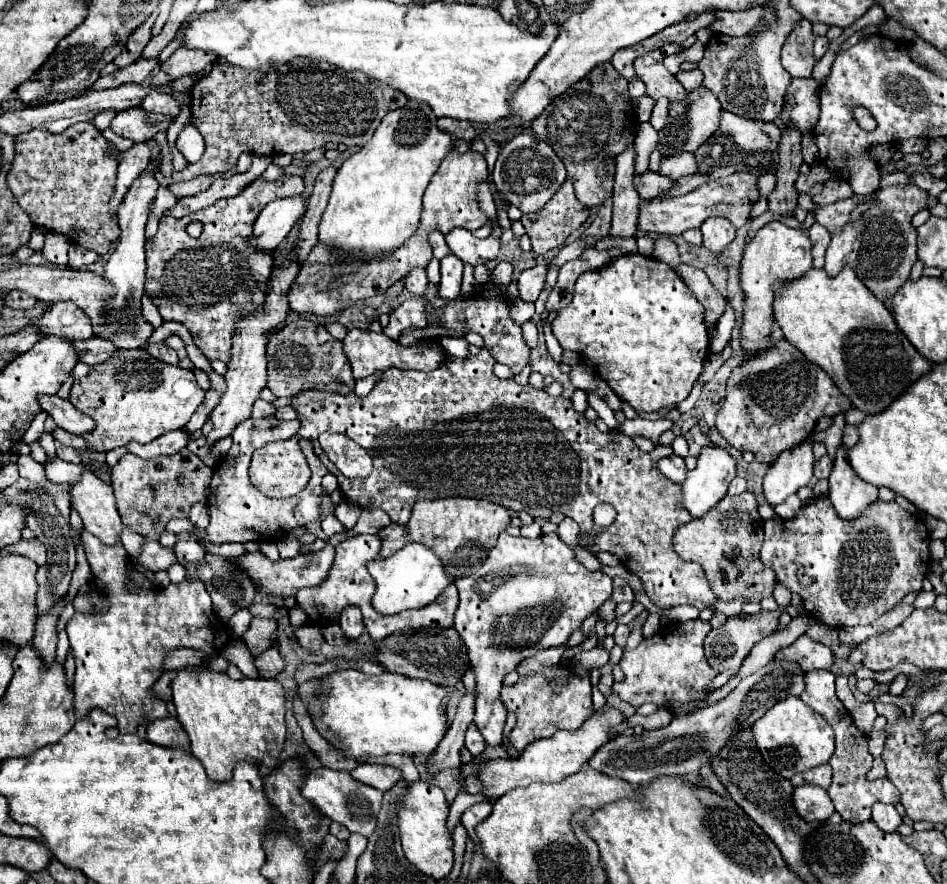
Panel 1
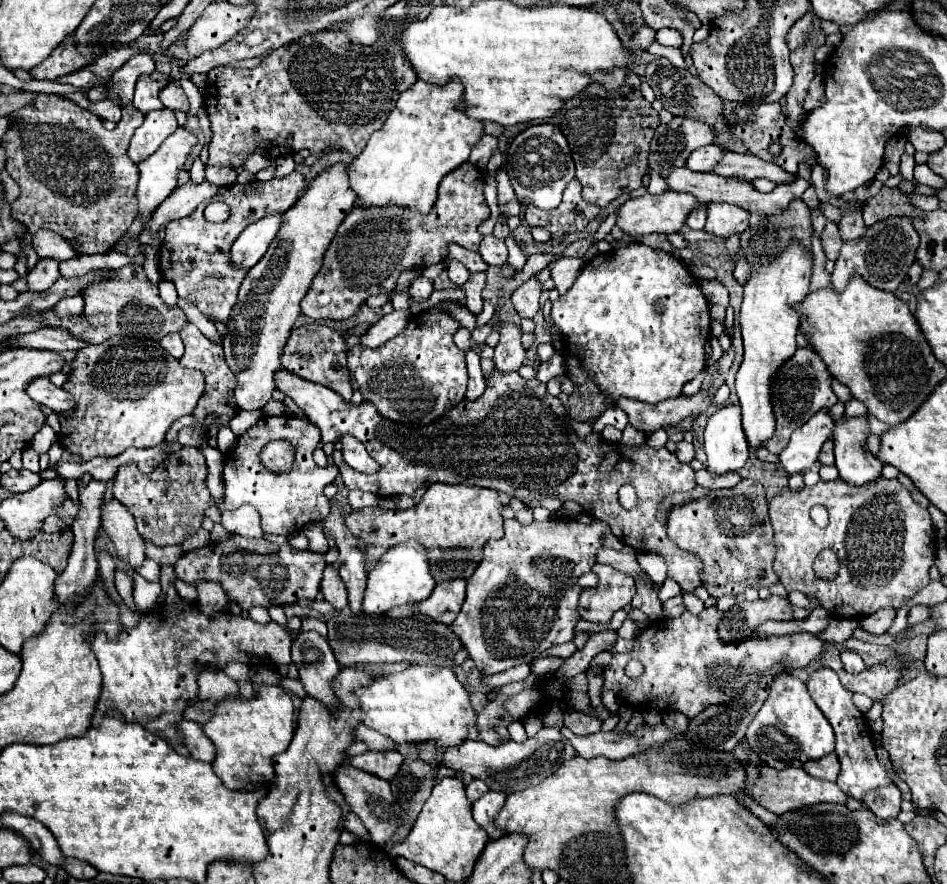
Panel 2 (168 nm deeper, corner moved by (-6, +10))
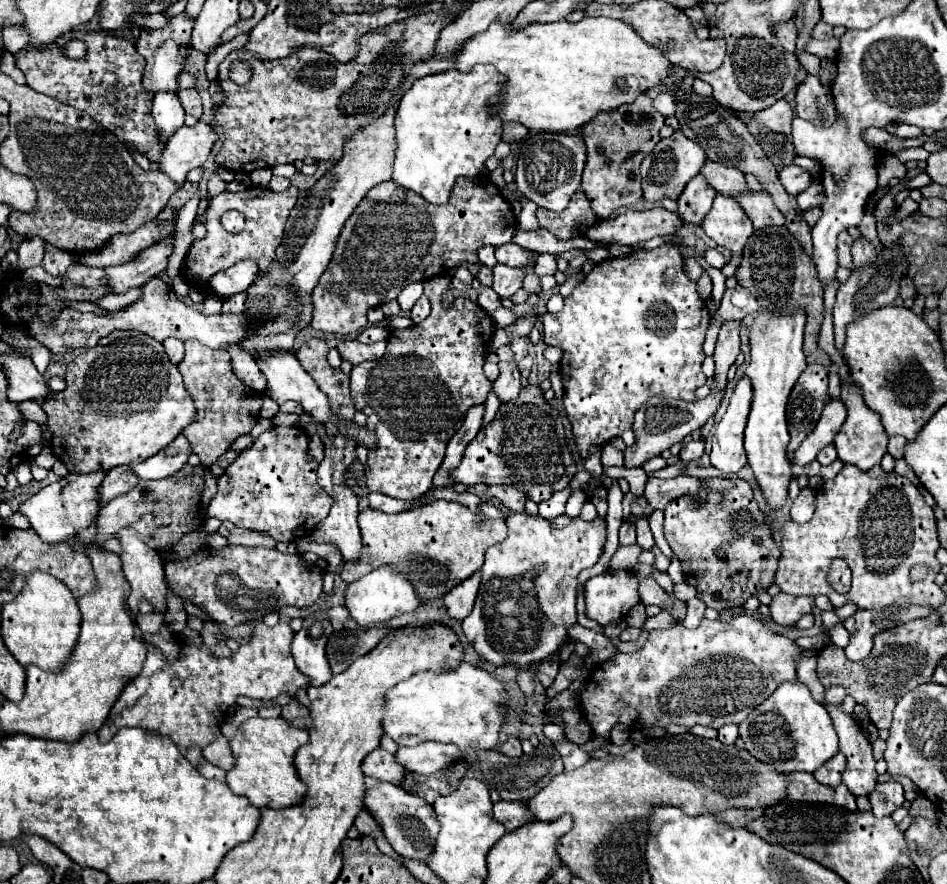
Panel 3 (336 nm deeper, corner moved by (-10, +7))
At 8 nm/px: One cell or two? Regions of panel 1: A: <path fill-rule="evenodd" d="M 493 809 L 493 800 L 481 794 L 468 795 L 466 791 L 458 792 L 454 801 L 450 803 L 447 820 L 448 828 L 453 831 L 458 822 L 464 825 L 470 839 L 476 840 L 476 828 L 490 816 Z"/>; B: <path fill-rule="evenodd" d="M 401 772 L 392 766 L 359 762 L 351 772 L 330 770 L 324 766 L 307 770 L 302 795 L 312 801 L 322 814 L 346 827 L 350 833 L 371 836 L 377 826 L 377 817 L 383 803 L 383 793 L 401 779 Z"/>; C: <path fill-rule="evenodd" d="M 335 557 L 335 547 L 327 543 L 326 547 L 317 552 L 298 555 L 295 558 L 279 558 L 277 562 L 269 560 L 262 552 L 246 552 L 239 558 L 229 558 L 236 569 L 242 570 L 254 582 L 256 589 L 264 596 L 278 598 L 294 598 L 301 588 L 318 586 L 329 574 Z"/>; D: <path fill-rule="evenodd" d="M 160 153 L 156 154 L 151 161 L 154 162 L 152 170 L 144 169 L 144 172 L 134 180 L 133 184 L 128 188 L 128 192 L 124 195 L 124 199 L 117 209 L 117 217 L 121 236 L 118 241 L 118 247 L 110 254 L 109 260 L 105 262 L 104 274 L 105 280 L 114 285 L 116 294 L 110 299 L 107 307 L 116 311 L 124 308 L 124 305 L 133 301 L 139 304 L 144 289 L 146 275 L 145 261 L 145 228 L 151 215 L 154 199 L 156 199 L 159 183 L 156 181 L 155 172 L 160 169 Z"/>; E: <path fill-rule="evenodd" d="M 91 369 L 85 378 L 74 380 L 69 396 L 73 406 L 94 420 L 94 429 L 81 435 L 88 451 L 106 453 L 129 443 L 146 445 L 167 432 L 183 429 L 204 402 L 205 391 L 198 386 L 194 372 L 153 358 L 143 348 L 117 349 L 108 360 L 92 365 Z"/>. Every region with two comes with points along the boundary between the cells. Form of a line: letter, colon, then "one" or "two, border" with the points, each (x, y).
A: two, border (492, 803), (488, 800), (473, 803), (461, 814), (461, 821)
B: two, border (348, 773), (363, 783), (376, 787), (382, 793)
C: one
D: one
E: one

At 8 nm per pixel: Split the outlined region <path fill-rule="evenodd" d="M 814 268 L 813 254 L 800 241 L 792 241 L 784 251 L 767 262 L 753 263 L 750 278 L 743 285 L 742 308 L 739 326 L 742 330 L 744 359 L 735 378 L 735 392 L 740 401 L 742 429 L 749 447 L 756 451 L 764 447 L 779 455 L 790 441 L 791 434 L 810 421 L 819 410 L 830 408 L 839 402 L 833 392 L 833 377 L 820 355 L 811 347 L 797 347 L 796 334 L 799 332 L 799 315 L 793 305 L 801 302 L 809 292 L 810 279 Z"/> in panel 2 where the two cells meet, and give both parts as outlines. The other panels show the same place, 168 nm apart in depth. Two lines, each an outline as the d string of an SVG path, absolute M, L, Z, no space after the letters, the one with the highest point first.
M792 241L784 251L767 262L753 263L750 278L743 285L739 326L742 330L744 359L735 378L735 392L740 401L742 429L749 447L756 451L762 442L774 434L775 417L771 404L771 380L785 360L797 350L799 315L793 305L801 302L809 292L814 268L813 254L800 241Z
M811 347L798 348L788 360L781 363L771 380L771 404L775 417L774 434L762 442L762 447L779 455L790 441L791 434L810 421L819 410L830 408L839 402L833 392L833 377L820 355Z

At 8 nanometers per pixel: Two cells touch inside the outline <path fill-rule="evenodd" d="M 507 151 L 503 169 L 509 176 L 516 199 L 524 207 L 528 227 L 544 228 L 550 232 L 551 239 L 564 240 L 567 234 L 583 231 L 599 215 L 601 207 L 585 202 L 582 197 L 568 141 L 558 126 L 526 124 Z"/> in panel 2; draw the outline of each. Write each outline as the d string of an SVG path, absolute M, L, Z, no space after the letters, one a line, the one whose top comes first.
M549 123L526 124L523 131L513 138L507 151L503 169L509 176L518 202L524 208L528 205L547 211L557 208L566 185L575 179L571 150L560 128Z
M578 179L566 185L563 198L557 208L541 210L536 206L525 206L525 220L528 227L548 230L551 239L564 240L567 234L581 232L601 212L601 207L585 202Z

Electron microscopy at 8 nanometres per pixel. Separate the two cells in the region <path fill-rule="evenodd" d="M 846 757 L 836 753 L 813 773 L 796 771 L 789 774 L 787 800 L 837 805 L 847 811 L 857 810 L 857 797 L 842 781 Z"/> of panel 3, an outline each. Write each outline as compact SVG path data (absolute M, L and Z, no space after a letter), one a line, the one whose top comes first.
M838 752L832 759L816 769L813 775L819 783L830 787L837 787L837 785L843 783L842 774L845 771L845 767L846 757L842 752Z
M796 771L789 774L787 800L837 805L847 811L857 810L857 797L844 783L837 787L826 786L814 778L813 773Z

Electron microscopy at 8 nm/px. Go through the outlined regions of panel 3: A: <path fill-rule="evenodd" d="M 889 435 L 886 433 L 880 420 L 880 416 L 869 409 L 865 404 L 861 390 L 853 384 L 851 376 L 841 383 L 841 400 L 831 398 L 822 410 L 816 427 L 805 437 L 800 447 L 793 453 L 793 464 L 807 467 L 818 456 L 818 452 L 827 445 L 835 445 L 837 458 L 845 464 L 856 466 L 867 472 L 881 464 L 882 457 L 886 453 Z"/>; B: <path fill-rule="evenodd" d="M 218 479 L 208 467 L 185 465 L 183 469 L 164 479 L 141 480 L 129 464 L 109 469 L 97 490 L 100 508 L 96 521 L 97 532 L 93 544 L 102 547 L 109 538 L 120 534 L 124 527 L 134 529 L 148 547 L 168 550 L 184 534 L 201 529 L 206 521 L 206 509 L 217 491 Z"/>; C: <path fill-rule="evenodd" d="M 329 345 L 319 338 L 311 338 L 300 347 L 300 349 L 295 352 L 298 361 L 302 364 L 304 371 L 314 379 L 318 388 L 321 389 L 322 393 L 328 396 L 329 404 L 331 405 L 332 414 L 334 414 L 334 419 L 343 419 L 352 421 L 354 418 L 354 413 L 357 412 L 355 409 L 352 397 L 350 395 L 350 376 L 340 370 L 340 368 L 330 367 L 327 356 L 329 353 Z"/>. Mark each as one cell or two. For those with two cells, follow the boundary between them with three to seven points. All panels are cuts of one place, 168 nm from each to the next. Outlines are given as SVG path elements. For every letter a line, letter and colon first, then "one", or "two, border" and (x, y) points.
A: two, border (841, 399), (846, 407), (846, 417), (833, 438), (833, 443)
B: two, border (141, 480), (124, 494), (116, 496), (102, 505)
C: one

